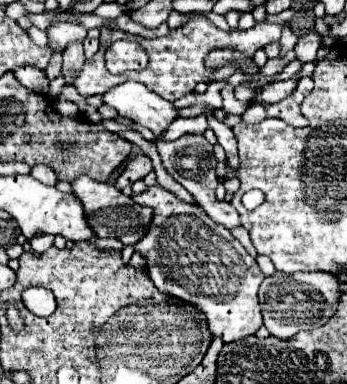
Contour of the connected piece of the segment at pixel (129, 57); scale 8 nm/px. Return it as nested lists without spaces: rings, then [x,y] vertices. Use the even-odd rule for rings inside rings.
[[[116,41],[106,49],[106,67],[110,73],[122,73],[128,69],[144,69],[148,63],[146,51],[132,41]]]

